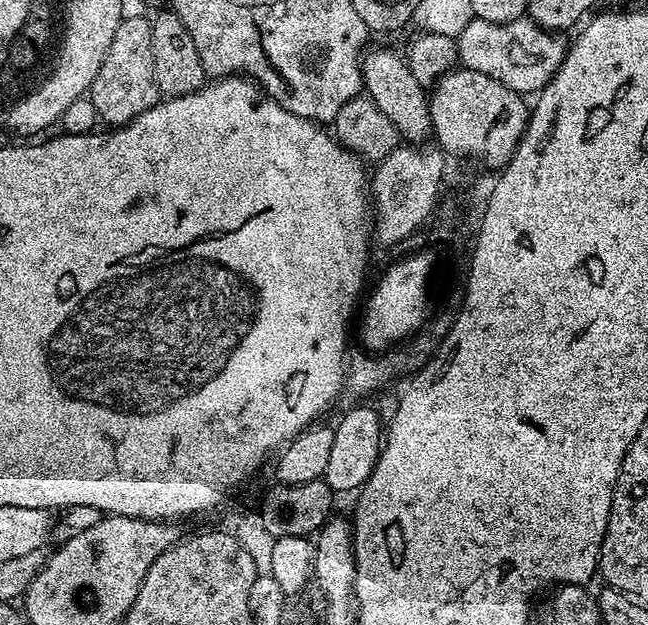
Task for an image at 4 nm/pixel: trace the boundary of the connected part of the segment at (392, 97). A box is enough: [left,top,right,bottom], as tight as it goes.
[362,48,433,142]

